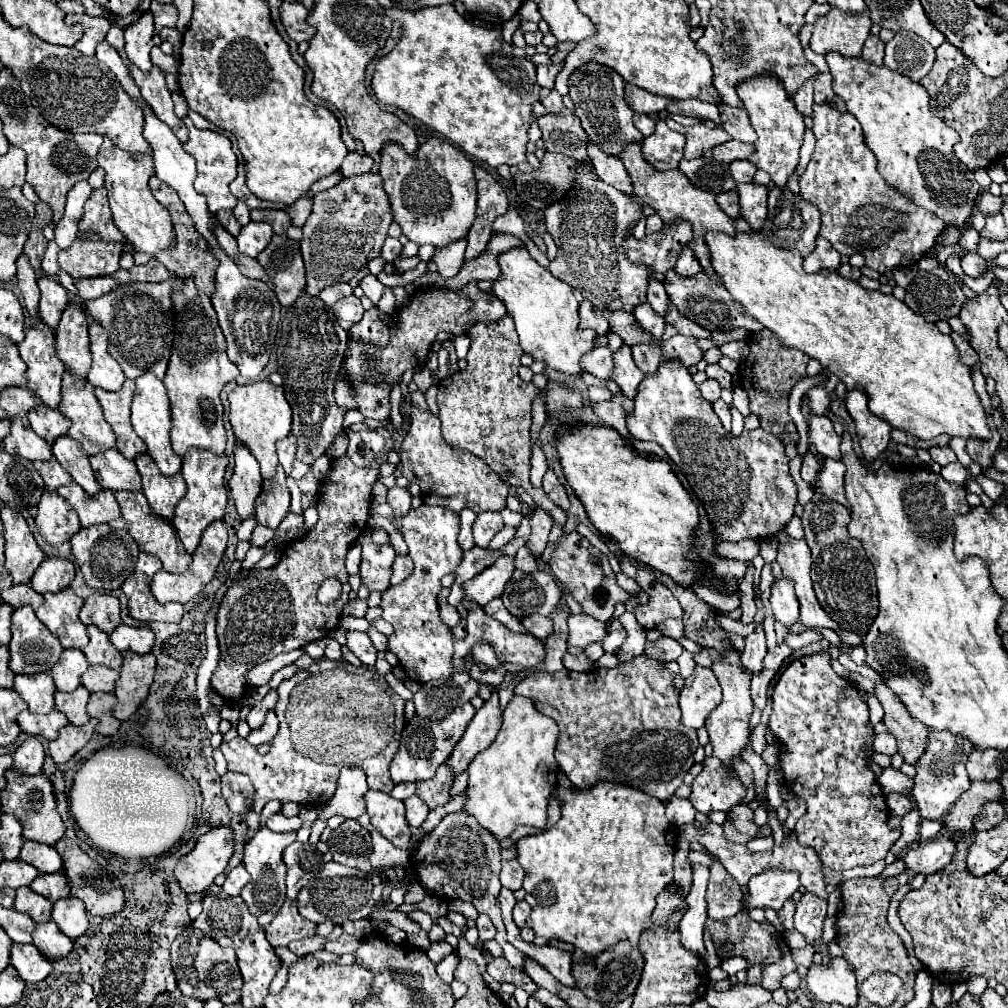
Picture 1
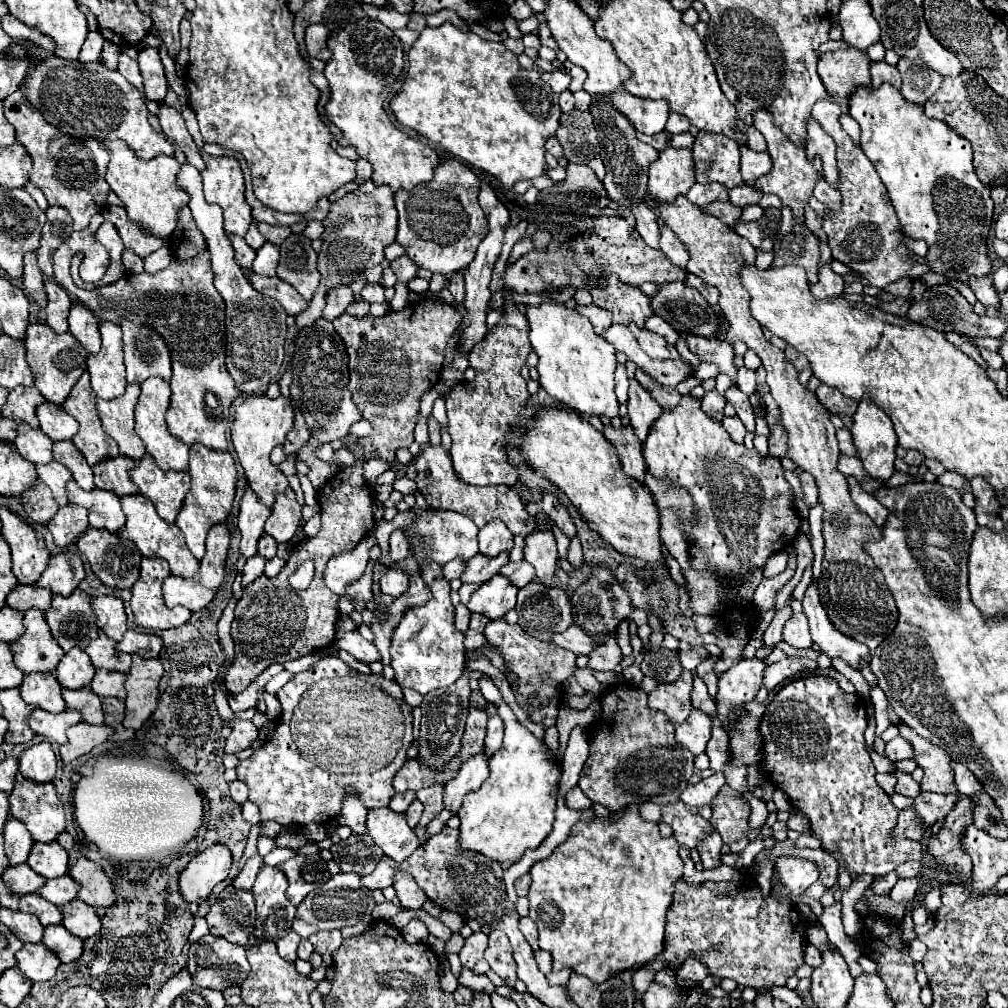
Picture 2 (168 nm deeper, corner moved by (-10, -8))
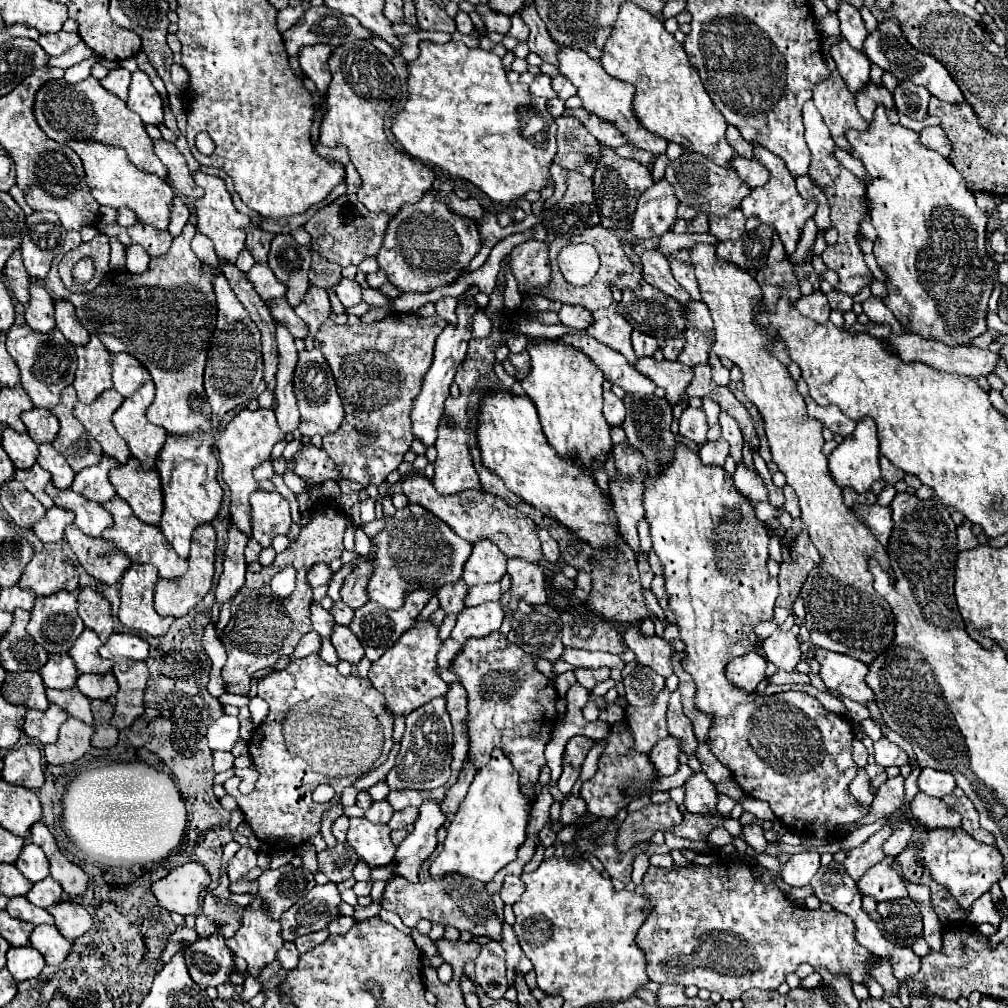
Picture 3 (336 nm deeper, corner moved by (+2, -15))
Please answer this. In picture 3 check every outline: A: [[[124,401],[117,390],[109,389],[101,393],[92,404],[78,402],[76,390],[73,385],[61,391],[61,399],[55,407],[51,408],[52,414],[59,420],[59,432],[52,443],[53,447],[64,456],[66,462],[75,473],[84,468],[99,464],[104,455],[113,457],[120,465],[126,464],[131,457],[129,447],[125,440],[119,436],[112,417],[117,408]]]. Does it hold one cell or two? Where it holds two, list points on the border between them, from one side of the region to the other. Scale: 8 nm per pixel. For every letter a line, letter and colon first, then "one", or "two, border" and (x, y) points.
A: two, border (77, 401), (72, 410), (74, 417), (98, 442), (104, 454)

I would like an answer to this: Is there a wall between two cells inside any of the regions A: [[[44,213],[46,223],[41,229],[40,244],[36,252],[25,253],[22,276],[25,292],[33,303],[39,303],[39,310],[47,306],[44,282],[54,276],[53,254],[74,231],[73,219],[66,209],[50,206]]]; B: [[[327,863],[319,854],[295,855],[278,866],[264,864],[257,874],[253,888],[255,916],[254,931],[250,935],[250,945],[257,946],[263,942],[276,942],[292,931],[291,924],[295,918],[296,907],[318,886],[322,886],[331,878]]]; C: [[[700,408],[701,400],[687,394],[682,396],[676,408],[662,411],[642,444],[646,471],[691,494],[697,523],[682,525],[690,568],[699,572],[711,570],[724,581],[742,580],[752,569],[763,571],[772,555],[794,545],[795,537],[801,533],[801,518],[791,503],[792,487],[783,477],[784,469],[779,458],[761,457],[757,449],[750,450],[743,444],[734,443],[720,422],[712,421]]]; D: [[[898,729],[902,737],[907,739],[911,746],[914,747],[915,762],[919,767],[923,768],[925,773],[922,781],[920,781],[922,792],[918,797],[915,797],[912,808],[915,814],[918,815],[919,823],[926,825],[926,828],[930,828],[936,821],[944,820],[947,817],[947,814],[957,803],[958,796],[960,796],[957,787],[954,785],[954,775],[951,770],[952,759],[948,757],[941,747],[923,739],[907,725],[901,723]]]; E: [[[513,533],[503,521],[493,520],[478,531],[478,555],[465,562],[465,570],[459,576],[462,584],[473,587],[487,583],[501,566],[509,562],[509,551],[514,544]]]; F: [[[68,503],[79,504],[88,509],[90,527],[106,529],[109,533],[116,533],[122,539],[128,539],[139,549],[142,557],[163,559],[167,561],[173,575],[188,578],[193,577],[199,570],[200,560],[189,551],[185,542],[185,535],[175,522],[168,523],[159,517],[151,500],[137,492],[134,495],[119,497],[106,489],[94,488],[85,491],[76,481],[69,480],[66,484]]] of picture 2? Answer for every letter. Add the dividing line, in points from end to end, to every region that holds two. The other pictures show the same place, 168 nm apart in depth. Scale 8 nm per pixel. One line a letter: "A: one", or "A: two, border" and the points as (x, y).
A: two, border (36, 252), (36, 262), (45, 279)
B: two, border (278, 866), (287, 882), (284, 895), (295, 907)
C: one
D: two, border (922, 792), (930, 791), (957, 796)
E: two, border (479, 553), (486, 556), (496, 556), (501, 552), (508, 553)
F: two, border (120, 497), (120, 505), (125, 516), (125, 522), (116, 533)

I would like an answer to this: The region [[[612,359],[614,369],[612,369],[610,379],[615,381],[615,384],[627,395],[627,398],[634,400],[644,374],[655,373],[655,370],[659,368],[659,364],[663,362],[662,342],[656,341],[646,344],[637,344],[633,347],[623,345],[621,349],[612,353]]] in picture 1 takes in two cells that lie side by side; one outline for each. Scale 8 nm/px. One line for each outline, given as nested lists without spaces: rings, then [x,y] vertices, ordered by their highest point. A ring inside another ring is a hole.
[[[656,341],[634,345],[632,356],[635,366],[639,367],[643,374],[655,373],[655,370],[659,368],[659,364],[663,362],[662,342]]]
[[[623,345],[621,349],[612,353],[612,359],[614,369],[612,369],[610,379],[615,381],[615,384],[627,395],[627,398],[634,400],[644,374],[639,367],[635,366],[632,347]]]

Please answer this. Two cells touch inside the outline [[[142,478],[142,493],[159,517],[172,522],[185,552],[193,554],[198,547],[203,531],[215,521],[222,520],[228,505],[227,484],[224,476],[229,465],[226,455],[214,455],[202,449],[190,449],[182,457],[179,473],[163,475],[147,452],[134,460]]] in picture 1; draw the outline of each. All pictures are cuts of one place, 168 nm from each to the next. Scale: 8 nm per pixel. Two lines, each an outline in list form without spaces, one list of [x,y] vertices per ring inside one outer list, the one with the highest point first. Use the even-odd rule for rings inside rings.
[[[190,449],[182,457],[180,473],[183,474],[187,493],[182,502],[175,507],[175,517],[172,520],[173,527],[177,530],[178,538],[184,546],[185,552],[193,554],[198,547],[203,531],[215,521],[222,520],[228,505],[227,484],[224,476],[229,465],[226,455],[214,455],[202,449]]]
[[[147,452],[134,460],[142,478],[142,493],[159,517],[172,522],[175,507],[182,502],[187,493],[183,474],[163,475],[151,455]]]

